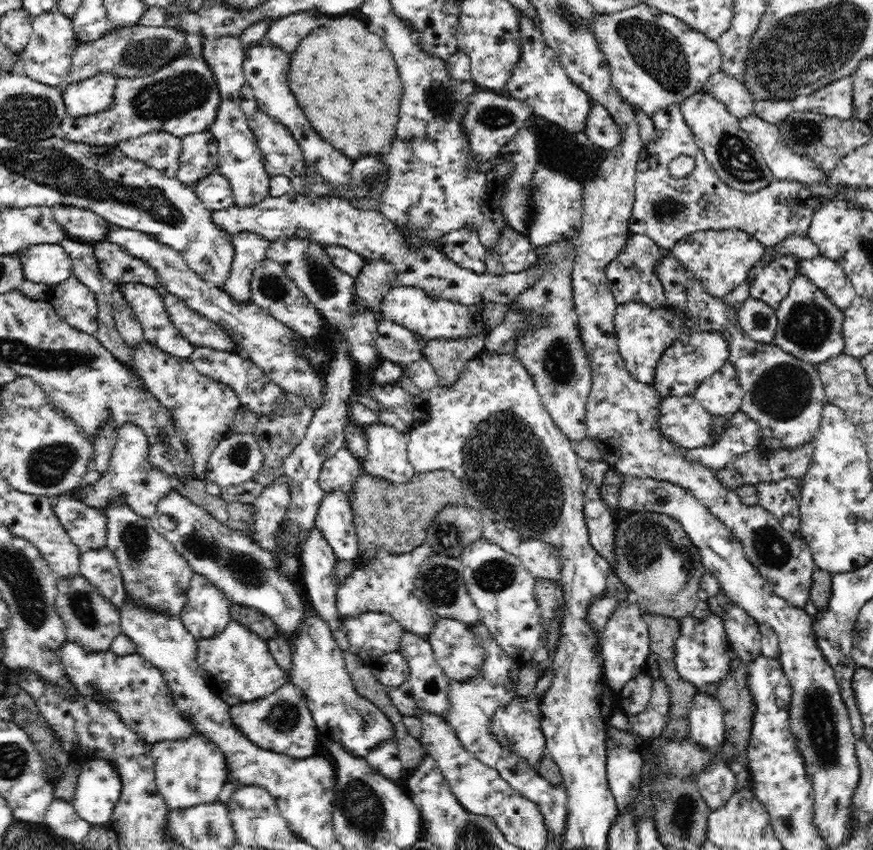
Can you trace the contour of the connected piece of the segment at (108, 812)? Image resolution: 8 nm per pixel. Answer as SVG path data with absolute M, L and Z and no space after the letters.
M81 761L82 768L71 800L78 816L90 824L106 825L113 814L114 805L122 795L122 774L112 761Z

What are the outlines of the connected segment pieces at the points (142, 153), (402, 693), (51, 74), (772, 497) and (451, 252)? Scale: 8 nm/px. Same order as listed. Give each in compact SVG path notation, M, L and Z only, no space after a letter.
M148 132L116 145L124 155L142 161L167 177L175 178L181 150L181 139L169 132Z
M403 630L399 653L407 662L408 678L397 687L388 689L388 694L398 713L404 717L415 717L415 713L424 710L426 713L438 714L446 720L448 712L447 685L449 678L444 674L433 655L433 648L428 639L413 632Z
M60 11L35 15L31 24L31 38L23 52L22 64L16 68L16 72L48 86L62 86L68 80L73 52L79 43L72 20Z
M786 477L771 483L757 484L759 505L778 521L782 528L794 533L799 530L799 500L803 477Z
M460 228L442 236L436 243L440 251L458 267L476 274L486 273L486 249L474 229Z

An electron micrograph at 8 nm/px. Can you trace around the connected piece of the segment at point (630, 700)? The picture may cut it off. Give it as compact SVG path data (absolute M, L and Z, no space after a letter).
M648 671L637 674L620 690L623 699L622 710L626 716L636 716L648 707L652 692L653 678Z

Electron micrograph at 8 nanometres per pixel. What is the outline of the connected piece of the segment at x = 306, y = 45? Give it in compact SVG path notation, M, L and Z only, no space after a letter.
M331 16L327 24L302 39L290 55L289 87L313 130L353 161L360 156L384 154L395 137L403 82L397 63L383 38L370 32L366 23L359 18Z

